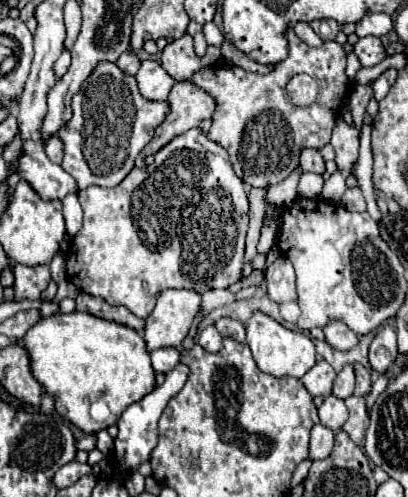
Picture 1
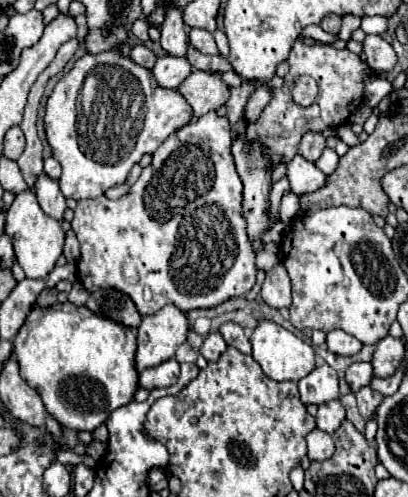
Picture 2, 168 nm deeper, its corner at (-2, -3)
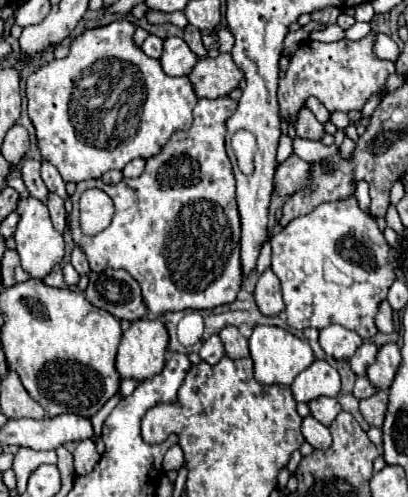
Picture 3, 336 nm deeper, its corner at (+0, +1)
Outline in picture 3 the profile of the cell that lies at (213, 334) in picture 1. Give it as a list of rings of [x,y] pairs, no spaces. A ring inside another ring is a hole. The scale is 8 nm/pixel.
[[[213,334],[211,338],[207,338],[207,340],[203,342],[199,354],[201,354],[201,358],[203,358],[205,362],[209,362],[209,364],[217,364],[217,362],[221,360],[221,356],[225,354],[223,344],[221,344],[221,338],[219,338],[217,334]]]

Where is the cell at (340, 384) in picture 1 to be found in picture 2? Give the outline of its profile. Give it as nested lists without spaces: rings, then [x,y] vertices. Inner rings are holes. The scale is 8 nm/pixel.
[[[355,362],[347,368],[345,372],[345,378],[347,378],[347,384],[351,386],[353,392],[357,392],[359,388],[367,386],[373,378],[373,368],[369,362]]]

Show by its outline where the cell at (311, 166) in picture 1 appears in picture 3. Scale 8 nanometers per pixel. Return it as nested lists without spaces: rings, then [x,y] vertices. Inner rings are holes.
[[[303,108],[297,116],[297,124],[295,124],[295,130],[297,130],[297,138],[303,138],[303,140],[321,140],[325,130],[323,130],[323,124],[317,122],[317,118],[313,116],[313,112],[309,108]]]

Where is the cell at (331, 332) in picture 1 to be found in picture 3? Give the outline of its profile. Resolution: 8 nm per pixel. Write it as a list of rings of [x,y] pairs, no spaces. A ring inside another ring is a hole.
[[[331,324],[319,332],[319,344],[327,356],[333,356],[335,360],[347,360],[355,354],[363,340],[357,332],[347,330],[339,324]]]

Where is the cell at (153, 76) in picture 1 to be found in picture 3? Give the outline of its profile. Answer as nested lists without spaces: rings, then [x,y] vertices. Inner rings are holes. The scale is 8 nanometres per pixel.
[[[167,38],[163,42],[163,54],[159,58],[167,76],[187,76],[197,62],[197,56],[181,38]]]

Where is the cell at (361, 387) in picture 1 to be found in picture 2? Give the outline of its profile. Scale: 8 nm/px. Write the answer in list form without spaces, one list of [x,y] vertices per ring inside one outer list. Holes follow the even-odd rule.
[[[369,386],[361,388],[361,390],[359,390],[355,396],[357,396],[357,406],[359,406],[361,416],[363,416],[365,420],[371,420],[371,418],[375,416],[377,406],[383,402],[383,396],[381,396],[379,392],[371,390]]]

